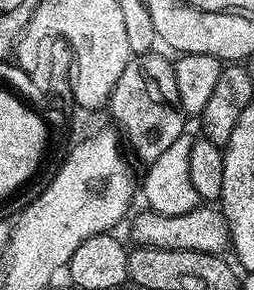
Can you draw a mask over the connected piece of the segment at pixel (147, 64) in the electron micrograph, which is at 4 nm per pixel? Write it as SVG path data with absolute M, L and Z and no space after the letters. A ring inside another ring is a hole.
M157 53L130 57L127 68L123 68L123 76L119 76L119 84L115 84L111 92L107 107L107 113L117 121L116 129L131 154L133 149L132 157L137 157L142 164L159 160L160 154L167 152L167 148L171 148L171 144L175 144L175 140L187 130L186 115L177 101L173 62Z

